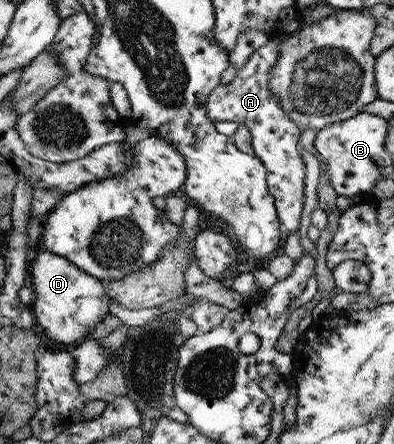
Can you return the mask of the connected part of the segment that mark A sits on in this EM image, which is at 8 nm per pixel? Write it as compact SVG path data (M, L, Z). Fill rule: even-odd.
M270 37L266 44L255 50L244 67L234 79L226 84L219 84L207 100L207 117L214 122L232 121L249 128L254 140L255 155L260 157L268 168L267 185L275 197L284 228L296 232L300 226L300 214L304 206L304 162L298 154L299 126L283 112L279 100L271 92L271 73L280 56L280 43Z

